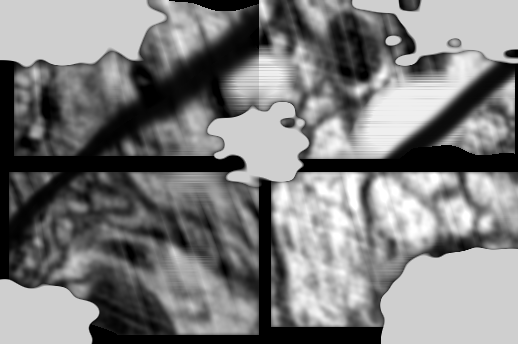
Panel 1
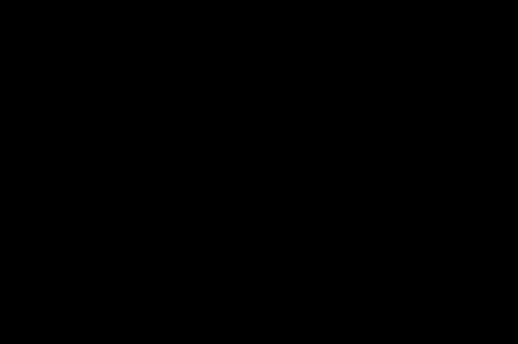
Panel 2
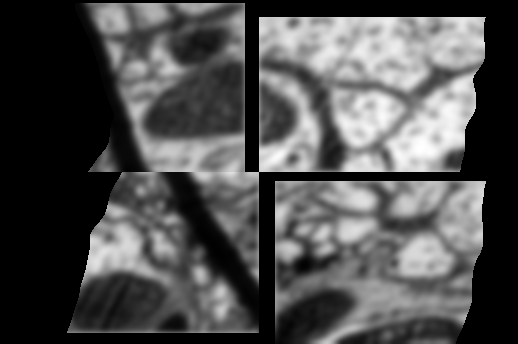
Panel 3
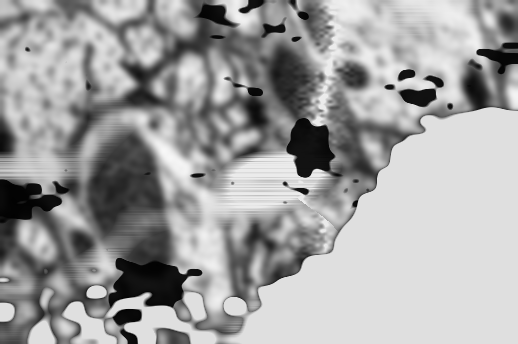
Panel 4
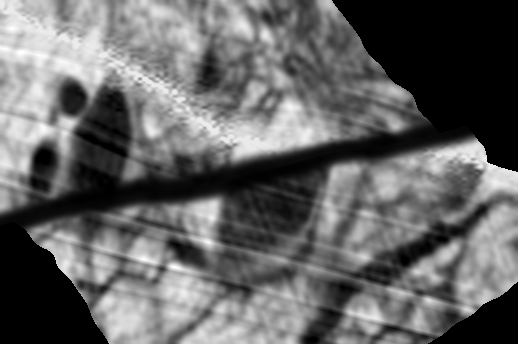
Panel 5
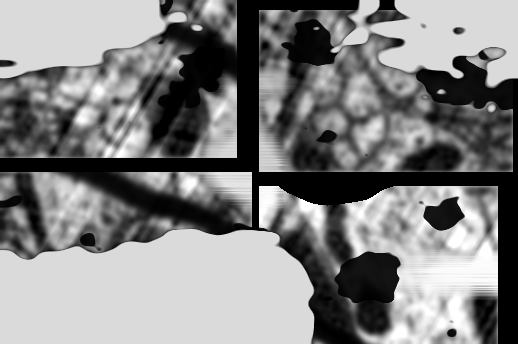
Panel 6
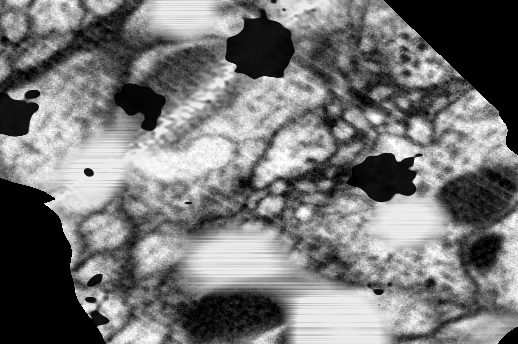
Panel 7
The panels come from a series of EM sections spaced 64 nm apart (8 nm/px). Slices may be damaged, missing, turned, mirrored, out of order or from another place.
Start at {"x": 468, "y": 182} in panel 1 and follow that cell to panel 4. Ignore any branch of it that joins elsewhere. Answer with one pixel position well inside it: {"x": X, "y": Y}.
{"x": 172, "y": 12}

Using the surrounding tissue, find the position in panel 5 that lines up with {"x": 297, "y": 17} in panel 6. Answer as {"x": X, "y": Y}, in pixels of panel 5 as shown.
{"x": 361, "y": 296}

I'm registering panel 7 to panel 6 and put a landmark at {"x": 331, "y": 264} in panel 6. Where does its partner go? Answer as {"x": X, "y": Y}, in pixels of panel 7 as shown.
{"x": 243, "y": 337}

